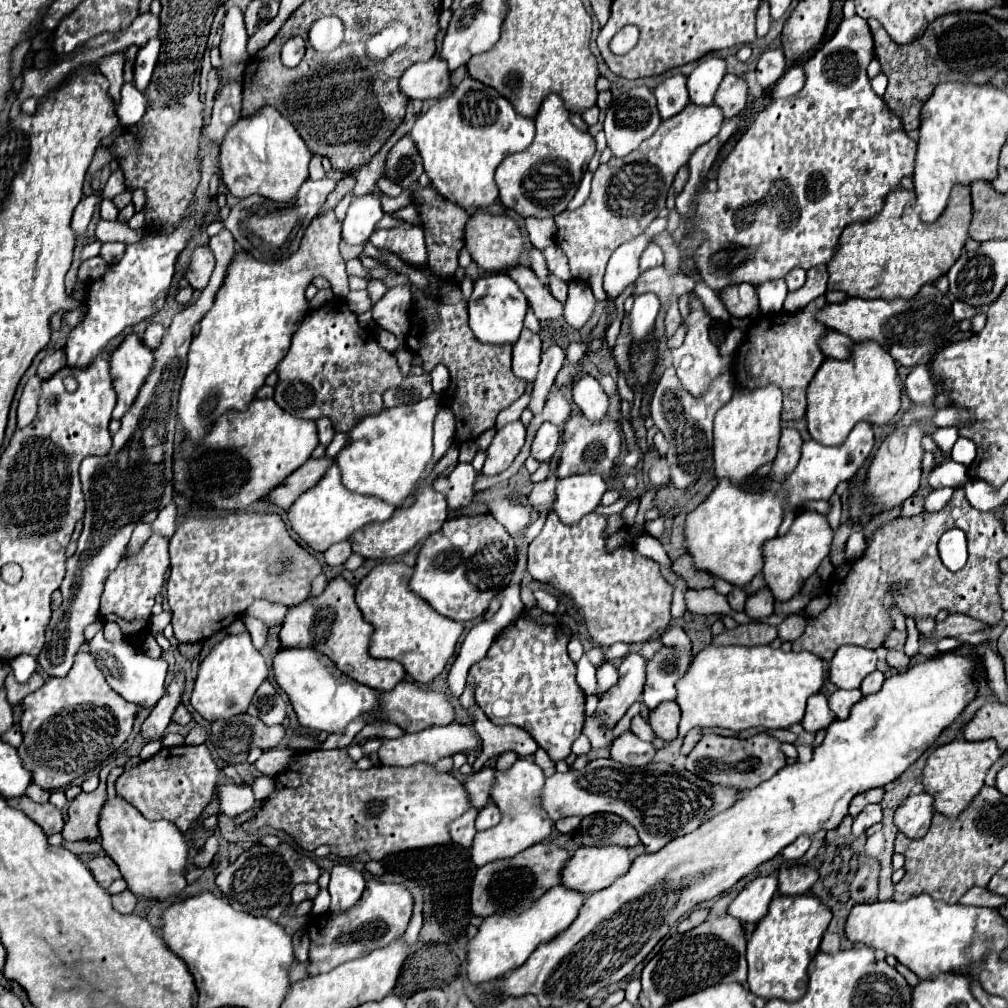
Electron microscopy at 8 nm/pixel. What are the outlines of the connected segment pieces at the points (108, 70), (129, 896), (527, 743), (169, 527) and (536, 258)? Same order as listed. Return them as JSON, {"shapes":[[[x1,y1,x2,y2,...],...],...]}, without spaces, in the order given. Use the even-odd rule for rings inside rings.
{"shapes":[[[123,51,105,55,105,57,101,57,101,61,97,63,97,71,99,71,101,75,105,75,107,81,109,81,109,97,111,97,111,101,113,101,113,109,119,105,121,87,123,87,123,83,125,83,125,79,123,79,123,65,125,65,125,53,123,53]],[[125,889,123,893,113,895,113,905,119,913,133,913,133,909,137,905,137,897,129,889]],[[473,705,469,713,479,737,483,739,483,751,472,766,473,772,479,771,485,761,501,755,503,751,515,751,519,755,533,755,537,751,535,739,525,729,513,725,493,725,479,705]],[[169,503,165,509,159,511,159,517,153,523,153,531,159,531,165,537,171,537,175,533,175,519,177,519,177,507,175,503]],[[531,249,529,255,531,255,531,269,537,273,537,277,539,277,543,283,547,283,549,269,547,269,547,265,545,265,545,259,543,259,541,251,539,251,539,249]]]}

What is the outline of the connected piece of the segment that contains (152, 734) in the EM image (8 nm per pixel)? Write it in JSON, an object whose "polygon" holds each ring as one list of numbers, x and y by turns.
{"polygon":[[177,675,175,681,169,685,167,693,159,699,159,703,153,707,153,711,149,713,149,717,143,721,141,725,141,737,145,741,157,741,165,735,167,725,171,723,171,715,177,707,177,703,181,701,181,693,183,693,183,675]]}

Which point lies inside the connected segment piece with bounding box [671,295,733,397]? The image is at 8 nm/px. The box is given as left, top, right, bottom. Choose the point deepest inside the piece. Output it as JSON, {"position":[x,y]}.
{"position":[698,361]}

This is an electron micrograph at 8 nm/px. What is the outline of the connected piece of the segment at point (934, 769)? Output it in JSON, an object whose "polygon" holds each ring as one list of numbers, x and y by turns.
{"polygon":[[955,739,947,745,937,747,927,759,927,765,923,769,923,785,925,791,935,797,935,805,933,805,935,811,947,817,959,817,985,785,985,775,999,757,1001,751,993,739,979,741,979,743]]}

